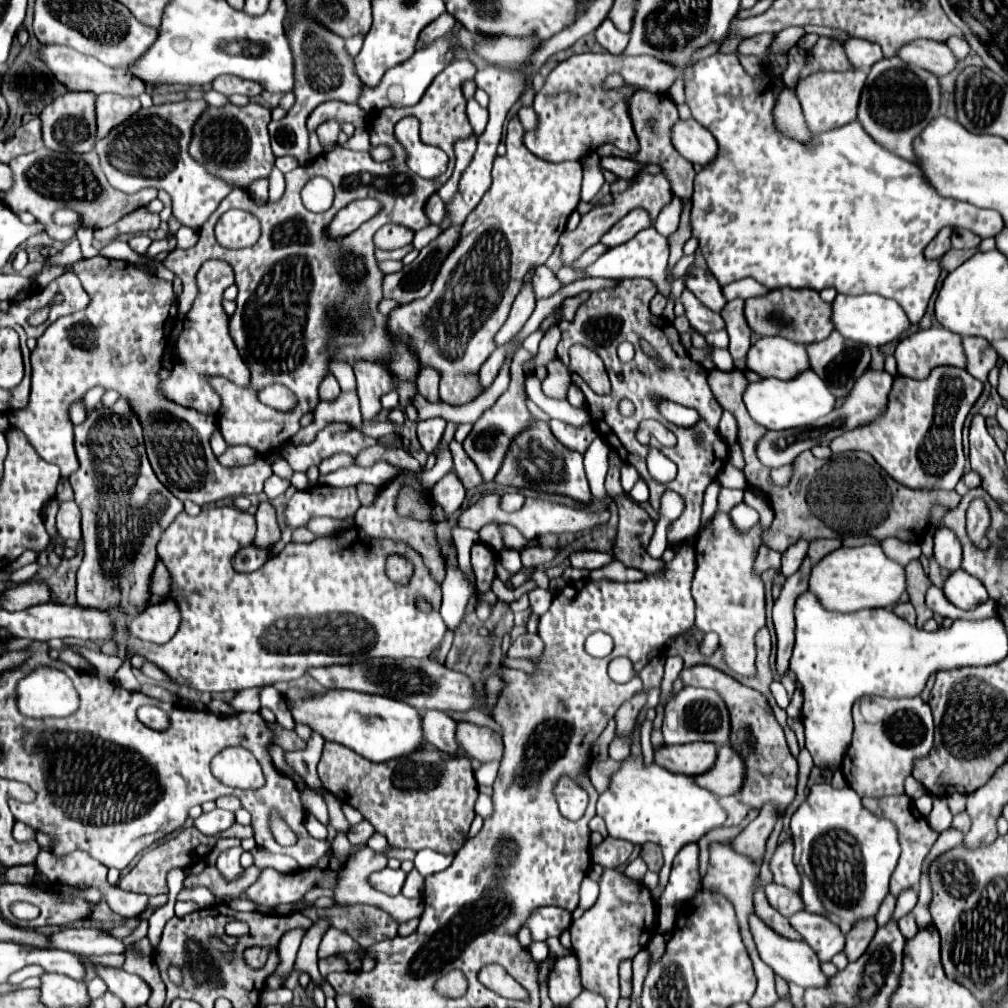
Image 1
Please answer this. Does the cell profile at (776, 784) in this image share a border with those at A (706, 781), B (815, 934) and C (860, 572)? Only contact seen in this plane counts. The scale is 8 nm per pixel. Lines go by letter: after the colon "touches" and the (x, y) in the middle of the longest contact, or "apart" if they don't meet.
A: touches (742, 764)
B: apart
C: apart

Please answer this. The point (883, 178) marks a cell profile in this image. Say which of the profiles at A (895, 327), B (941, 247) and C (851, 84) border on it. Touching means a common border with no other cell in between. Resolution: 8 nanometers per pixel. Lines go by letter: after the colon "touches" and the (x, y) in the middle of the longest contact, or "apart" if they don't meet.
A: touches (883, 297)
B: touches (931, 242)
C: touches (834, 127)

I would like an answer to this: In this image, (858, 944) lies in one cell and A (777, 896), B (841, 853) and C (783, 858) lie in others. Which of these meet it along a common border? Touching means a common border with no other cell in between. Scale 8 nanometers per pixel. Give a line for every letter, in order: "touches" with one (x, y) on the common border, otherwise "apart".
A: apart
B: touches (857, 920)
C: apart

